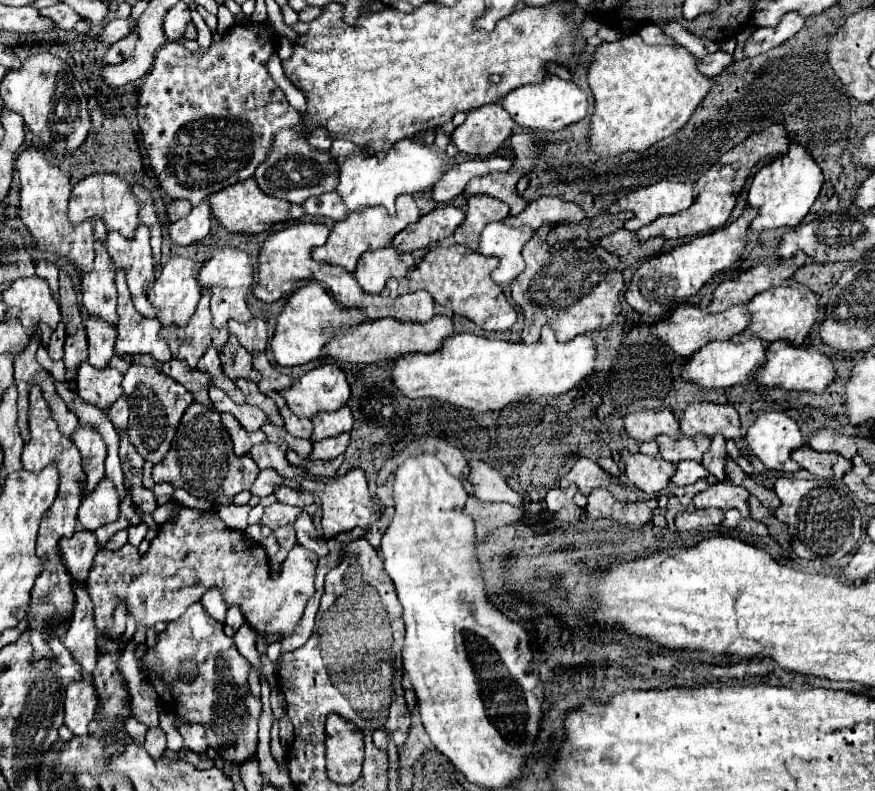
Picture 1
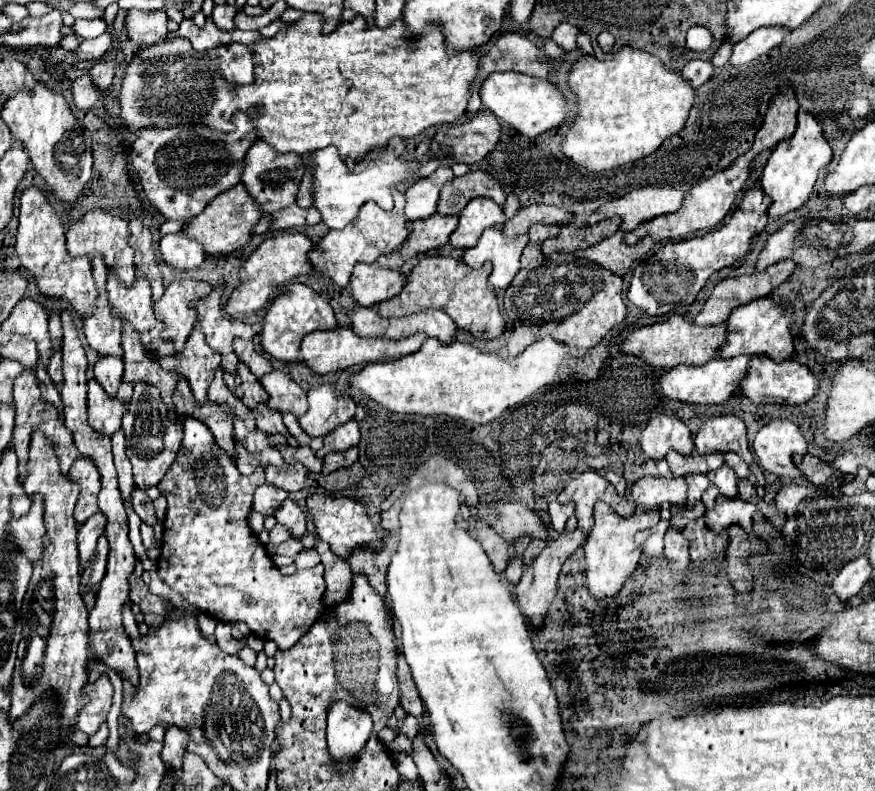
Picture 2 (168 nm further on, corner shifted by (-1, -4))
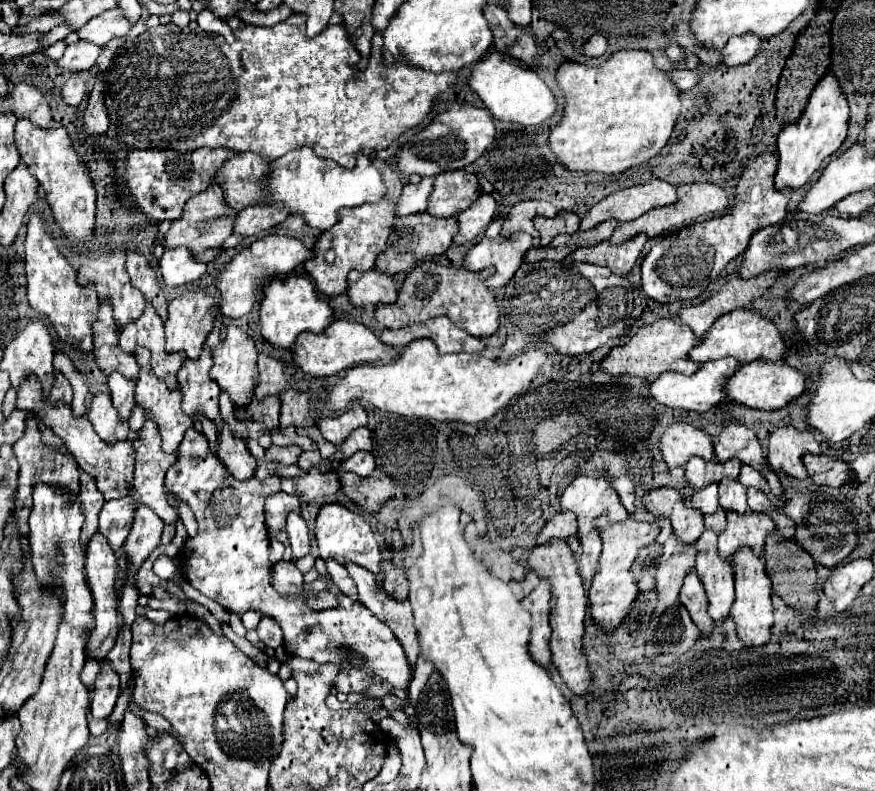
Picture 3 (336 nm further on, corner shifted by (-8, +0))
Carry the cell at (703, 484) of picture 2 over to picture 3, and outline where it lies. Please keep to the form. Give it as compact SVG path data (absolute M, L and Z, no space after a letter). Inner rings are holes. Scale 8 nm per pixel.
M711 483L711 487L703 487L703 491L695 491L689 499L691 507L699 509L701 513L715 513L719 507L717 499L717 485Z

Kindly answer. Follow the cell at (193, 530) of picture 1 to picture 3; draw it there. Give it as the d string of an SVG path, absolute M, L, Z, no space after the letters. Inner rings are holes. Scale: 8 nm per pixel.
M191 427L179 445L177 463L165 475L165 487L191 507L199 523L197 535L187 537L183 543L183 577L205 597L217 601L237 617L243 617L247 611L273 617L283 629L283 649L289 655L327 663L335 659L339 661L337 647L349 647L355 655L363 657L367 661L367 671L365 667L343 667L343 673L337 675L335 687L339 687L339 693L383 697L392 693L393 688L407 689L413 679L413 669L407 663L407 655L393 631L375 619L367 607L351 601L325 575L319 575L313 583L305 583L303 593L281 595L275 591L271 583L273 567L269 563L269 533L263 517L263 499L279 491L279 481L281 479L277 475L271 475L269 481L259 481L255 477L247 481L231 479L223 461L211 453L205 433ZM321 591L339 595L339 605L333 609L313 611L307 605L305 595L317 595Z

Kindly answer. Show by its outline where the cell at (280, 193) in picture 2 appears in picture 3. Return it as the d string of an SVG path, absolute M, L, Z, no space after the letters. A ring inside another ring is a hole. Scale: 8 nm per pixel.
M253 151L235 153L215 177L225 191L225 201L233 209L243 209L249 205L263 205L261 189L263 179L267 179L269 161Z

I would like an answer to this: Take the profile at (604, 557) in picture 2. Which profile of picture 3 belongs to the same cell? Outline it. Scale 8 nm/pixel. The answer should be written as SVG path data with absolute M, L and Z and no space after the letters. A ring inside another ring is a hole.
M627 519L623 523L607 523L601 529L603 551L599 559L599 571L595 573L591 589L589 589L589 603L591 603L591 617L605 631L617 629L621 619L631 611L631 603L639 593L635 573L631 571L633 563L639 555L639 549L653 543L657 535L659 535L657 523L645 523L645 521L635 521L635 519Z

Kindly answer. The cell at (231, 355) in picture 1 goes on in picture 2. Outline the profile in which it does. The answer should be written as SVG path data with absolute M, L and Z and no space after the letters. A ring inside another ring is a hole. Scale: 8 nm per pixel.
M238 363L238 379L236 375L224 375L224 381L228 385L228 389L248 407L254 409L258 403L266 403L268 401L268 393L264 391L264 387L258 383L258 379L244 367L244 363Z

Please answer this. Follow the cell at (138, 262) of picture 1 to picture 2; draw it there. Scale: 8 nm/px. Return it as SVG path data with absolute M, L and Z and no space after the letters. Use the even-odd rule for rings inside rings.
M108 271L108 301L112 307L112 315L118 319L126 319L140 335L140 343L152 353L152 355L172 355L176 353L172 343L160 339L160 331L164 329L164 323L160 323L154 317L154 305L152 305L152 289L144 277L138 277L132 287L120 287L116 283L114 271Z

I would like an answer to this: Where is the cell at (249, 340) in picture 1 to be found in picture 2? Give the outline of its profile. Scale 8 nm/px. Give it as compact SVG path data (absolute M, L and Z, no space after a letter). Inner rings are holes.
M236 339L234 341L234 353L238 355L238 359L256 375L256 379L260 379L262 375L272 371L270 361L266 359L264 353L260 353L252 341L244 341L244 339Z

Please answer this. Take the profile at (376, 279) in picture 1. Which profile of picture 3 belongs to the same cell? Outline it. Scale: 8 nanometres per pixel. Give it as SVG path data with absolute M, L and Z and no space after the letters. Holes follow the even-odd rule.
M369 269L369 271L351 271L349 273L349 289L347 289L349 301L357 307L363 305L377 305L377 303L395 303L397 299L397 287L395 287L395 279L391 275L385 275L377 269Z

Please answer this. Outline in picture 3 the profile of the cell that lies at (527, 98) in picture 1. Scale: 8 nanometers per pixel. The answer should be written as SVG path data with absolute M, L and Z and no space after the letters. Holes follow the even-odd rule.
M491 53L489 57L481 59L469 75L471 89L481 97L491 115L521 125L539 125L553 117L557 111L557 97L553 95L553 91L533 69L507 58L506 54Z

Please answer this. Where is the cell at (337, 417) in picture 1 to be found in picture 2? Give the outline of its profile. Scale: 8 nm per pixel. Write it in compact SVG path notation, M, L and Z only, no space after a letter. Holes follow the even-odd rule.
M352 419L352 421L344 423L342 427L336 427L336 431L332 431L324 437L324 447L316 453L316 457L322 459L328 453L342 453L350 447L356 447L358 441L360 441L358 423Z

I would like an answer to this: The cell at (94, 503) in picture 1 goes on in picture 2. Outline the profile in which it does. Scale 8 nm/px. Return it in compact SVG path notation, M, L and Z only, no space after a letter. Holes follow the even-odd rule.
M102 513L92 515L80 529L78 529L78 551L80 551L80 567L86 569L94 551L96 551L96 541L104 533L106 527L106 517Z

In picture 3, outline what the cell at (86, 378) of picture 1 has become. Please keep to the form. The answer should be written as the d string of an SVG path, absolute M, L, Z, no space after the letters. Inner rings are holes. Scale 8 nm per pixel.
M95 393L87 419L91 421L91 425L95 427L95 433L105 443L125 441L129 435L129 421L119 419L119 413L115 411L115 407L111 403L109 393Z

